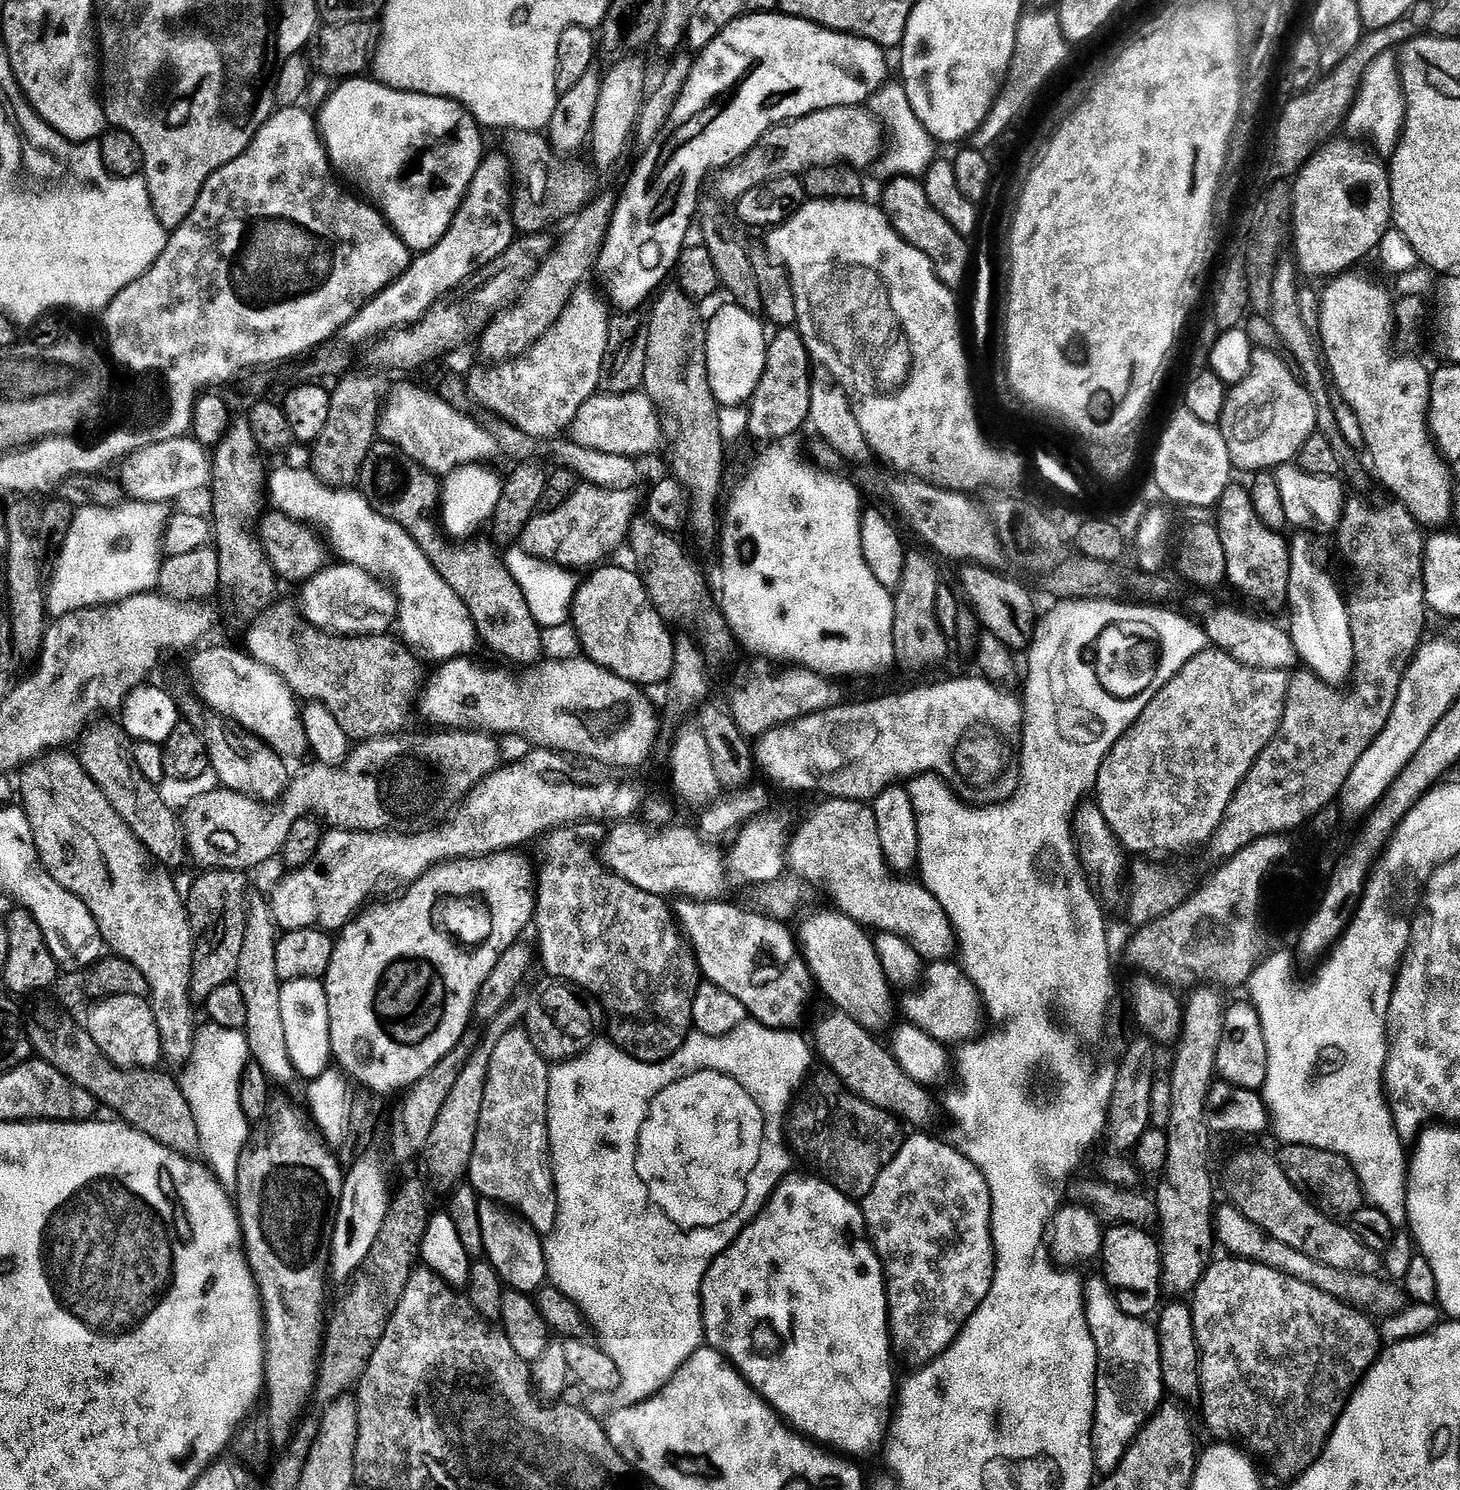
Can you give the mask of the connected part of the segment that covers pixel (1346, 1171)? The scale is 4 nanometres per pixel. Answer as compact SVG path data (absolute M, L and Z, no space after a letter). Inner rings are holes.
M1281 1143L1275 1149L1280 1164L1292 1179L1292 1183L1311 1200L1314 1207L1322 1214L1335 1220L1351 1217L1358 1206L1365 1204L1365 1194L1361 1177L1350 1158L1328 1147L1312 1143Z

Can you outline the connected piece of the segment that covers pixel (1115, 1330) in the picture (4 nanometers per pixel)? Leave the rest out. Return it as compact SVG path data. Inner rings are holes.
M1096 1274L1093 1280L1083 1281L1084 1317L1096 1347L1096 1413L1092 1416L1092 1459L1097 1473L1107 1474L1120 1465L1124 1451L1132 1439L1140 1433L1148 1417L1160 1407L1166 1389L1162 1370L1160 1369L1160 1343L1156 1337L1155 1327L1147 1319L1128 1316L1120 1308L1113 1289L1108 1287L1103 1275Z

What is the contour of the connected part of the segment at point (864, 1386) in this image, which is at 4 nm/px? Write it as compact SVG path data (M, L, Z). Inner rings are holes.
M792 1176L789 1180L782 1181L777 1186L776 1193L769 1198L768 1205L753 1218L752 1224L746 1225L741 1230L740 1237L736 1241L733 1239L728 1249L713 1260L700 1287L700 1317L704 1319L707 1347L715 1348L789 1429L825 1449L835 1450L848 1458L859 1458L863 1452L885 1443L890 1432L890 1421L894 1416L898 1380L896 1384L896 1376L892 1373L894 1349L892 1333L888 1331L888 1290L884 1264L868 1239L868 1228L864 1225L861 1205L851 1196L843 1196L827 1179L816 1176Z

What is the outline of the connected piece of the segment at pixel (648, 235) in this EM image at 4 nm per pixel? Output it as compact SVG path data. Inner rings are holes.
M646 162L638 165L628 180L628 187L619 195L613 220L596 265L596 274L599 274L605 288L603 291L606 296L608 294L607 299L614 306L617 305L616 308L619 311L629 314L637 311L636 308L644 302L646 304L647 300L663 285L662 280L668 272L671 273L677 267L680 255L688 242L686 238L691 226L693 229L694 219L699 211L698 194L702 182L711 172L722 170L718 164L704 164L704 168L700 168L700 164L695 167L687 165L685 169L680 186L680 214L671 222L652 224L654 210L648 190L656 172L654 165Z

